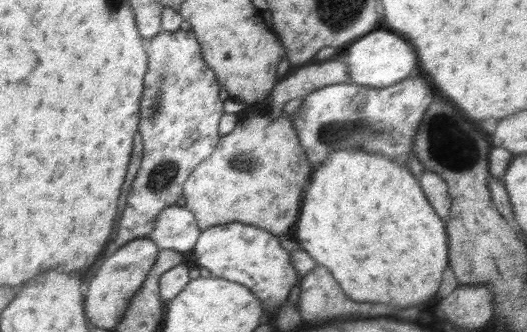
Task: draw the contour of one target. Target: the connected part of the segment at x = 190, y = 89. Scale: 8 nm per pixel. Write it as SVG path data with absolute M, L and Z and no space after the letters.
M181 29L160 32L155 38L145 41L144 48L148 67L139 118L143 158L130 186L115 242L101 253L99 264L125 243L150 237L156 216L181 198L187 177L209 158L220 139L218 126L224 113L224 102L219 98L220 86L213 70L203 61L196 36Z

